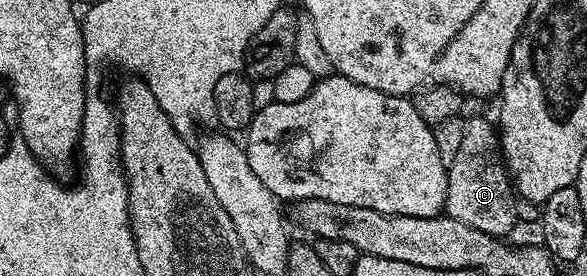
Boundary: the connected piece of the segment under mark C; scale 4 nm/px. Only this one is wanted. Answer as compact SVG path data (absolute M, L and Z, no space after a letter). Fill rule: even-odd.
M472 119L465 125L455 149L454 161L446 167L448 184L443 210L450 218L462 221L462 225L503 236L518 220L518 199L504 162L497 128L484 119Z

